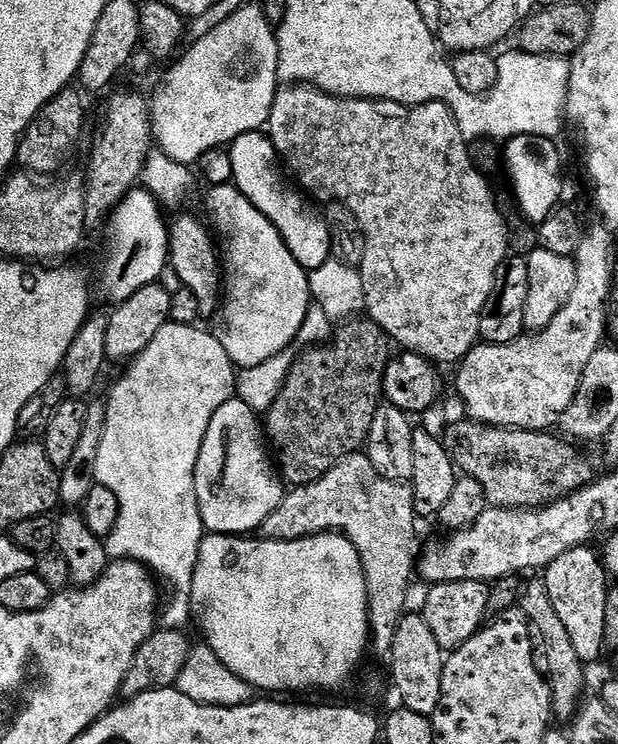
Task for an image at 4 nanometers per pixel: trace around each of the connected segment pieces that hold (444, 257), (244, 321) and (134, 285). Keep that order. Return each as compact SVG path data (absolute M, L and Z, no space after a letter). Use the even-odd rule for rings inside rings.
M284 86L277 91L274 98L274 106L270 110L270 118L266 125L266 135L275 146L277 157L282 161L283 167L296 175L295 183L309 197L317 196L320 200L332 200L328 202L335 202L348 208L352 212L353 221L357 225L360 223L360 232L364 235L364 261L358 264L358 271L364 283L363 307L368 308L367 319L373 320L388 335L389 341L396 343L397 340L403 351L417 352L437 366L459 365L464 355L476 347L480 340L480 315L486 306L486 298L490 298L494 278L504 265L510 249L508 249L508 228L504 225L504 216L500 213L495 198L492 197L492 188L488 185L491 184L489 177L484 176L472 165L468 153L469 141L461 134L451 110L442 102L409 106L389 100L343 100L340 96L317 92L307 86Z
M235 183L214 184L207 190L204 208L212 219L210 228L218 241L218 255L222 261L222 299L214 317L216 325L211 325L210 331L218 338L218 342L222 342L222 350L230 354L233 364L241 369L258 366L266 362L266 358L274 358L285 348L290 348L298 330L302 330L302 318L306 318L313 303L308 272L290 254L270 218L255 208L250 198L236 189Z
M133 190L112 213L112 229L108 232L108 261L104 264L104 292L113 302L128 300L146 285L157 283L161 279L159 276L169 267L168 228L160 211L161 205L152 197L151 191Z

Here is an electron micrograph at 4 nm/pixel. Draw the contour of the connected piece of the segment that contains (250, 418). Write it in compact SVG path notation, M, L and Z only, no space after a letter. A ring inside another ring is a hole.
M239 398L227 400L222 406L218 406L218 414L210 418L210 426L198 454L196 493L198 510L202 514L205 529L209 533L222 536L252 534L255 533L252 532L255 528L256 531L263 529L266 518L270 518L270 514L274 514L274 510L278 510L278 506L284 501L286 488L266 447L266 432L262 427L261 417Z

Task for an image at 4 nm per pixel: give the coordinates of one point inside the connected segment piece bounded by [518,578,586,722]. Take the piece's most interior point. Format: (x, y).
(554, 658)

